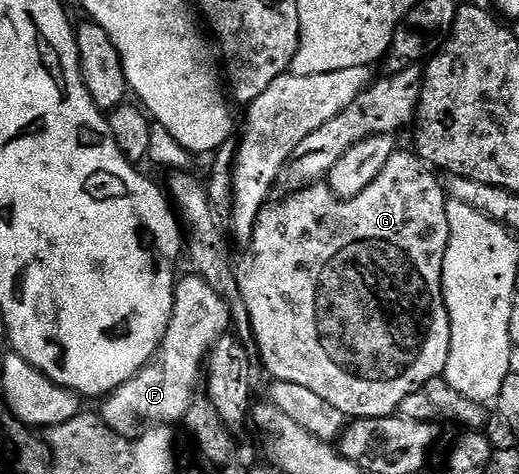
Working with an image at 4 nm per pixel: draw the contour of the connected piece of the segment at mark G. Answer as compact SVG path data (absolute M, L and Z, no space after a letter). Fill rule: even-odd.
M396 149L395 154L389 156L389 164L377 172L377 180L373 180L365 192L352 198L337 197L330 185L322 180L304 190L288 193L284 202L268 201L259 214L251 241L246 243L243 259L237 262L237 284L241 288L245 308L249 308L253 339L259 344L259 352L272 379L309 388L309 392L321 396L325 404L337 408L351 420L387 418L396 413L407 396L422 391L429 380L442 375L451 351L451 321L443 299L443 265L451 239L447 215L449 194L444 183L443 186L439 183L440 175L418 153L408 150Z

